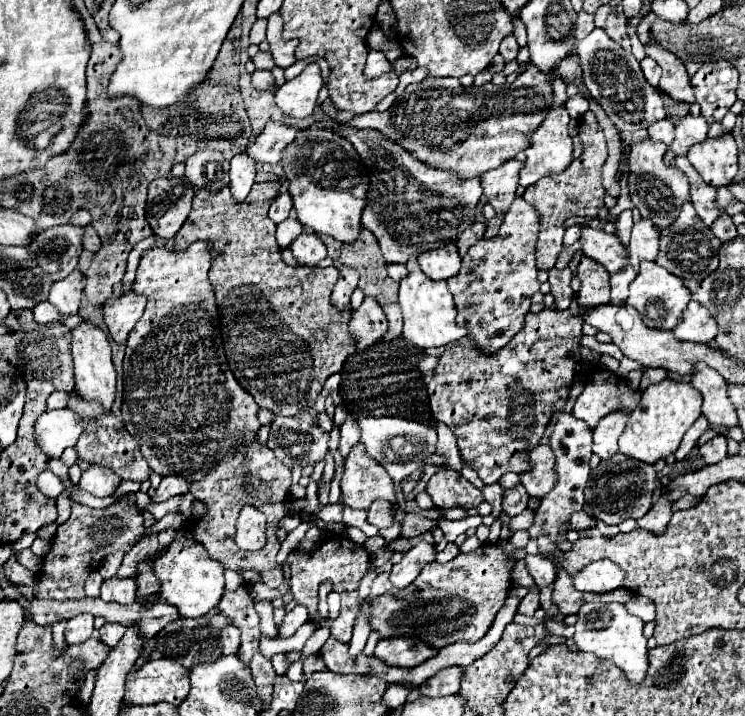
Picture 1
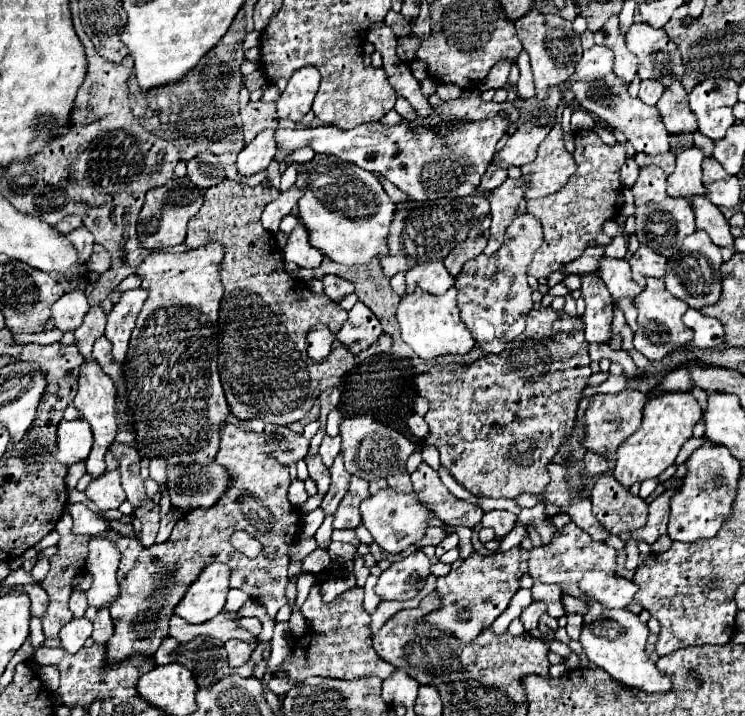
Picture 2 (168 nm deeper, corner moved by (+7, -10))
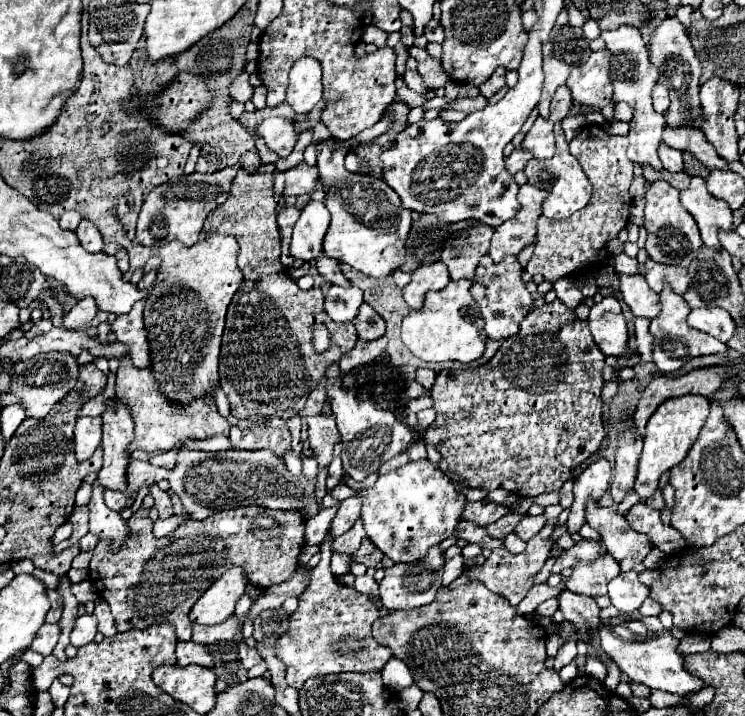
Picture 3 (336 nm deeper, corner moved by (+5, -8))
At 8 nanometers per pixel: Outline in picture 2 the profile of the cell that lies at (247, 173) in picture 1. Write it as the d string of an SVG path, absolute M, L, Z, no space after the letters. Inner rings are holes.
M274 130L260 132L240 154L238 154L238 172L242 176L252 176L254 172L266 170L268 164L276 156L276 144L274 144Z

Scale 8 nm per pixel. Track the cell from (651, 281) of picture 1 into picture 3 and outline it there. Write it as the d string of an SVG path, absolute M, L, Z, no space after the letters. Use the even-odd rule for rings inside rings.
M664 286L664 290L660 292L660 306L662 306L660 314L650 320L650 334L654 338L652 358L654 358L654 364L660 372L674 372L680 366L684 366L688 358L694 358L700 354L724 354L728 350L726 344L722 344L716 338L712 338L700 330L694 330L686 324L686 316L690 312L690 306L670 286Z

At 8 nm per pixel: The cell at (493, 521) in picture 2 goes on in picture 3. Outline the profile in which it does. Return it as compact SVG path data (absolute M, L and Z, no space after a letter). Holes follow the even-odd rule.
M526 514L526 516L516 524L514 534L516 534L520 540L528 542L534 534L538 534L538 532L542 530L544 524L546 524L546 518L544 518L544 516L530 516L530 514Z

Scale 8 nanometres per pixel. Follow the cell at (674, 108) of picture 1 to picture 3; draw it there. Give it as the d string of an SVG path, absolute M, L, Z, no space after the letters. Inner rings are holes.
M684 152L684 172L686 174L700 174L702 178L708 176L708 168L690 152Z

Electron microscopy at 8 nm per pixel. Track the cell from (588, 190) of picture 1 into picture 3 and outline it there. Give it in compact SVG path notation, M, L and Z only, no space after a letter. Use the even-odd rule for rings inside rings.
M584 126L574 140L570 142L570 152L580 160L584 174L592 182L592 198L590 202L578 210L576 214L564 220L552 220L544 214L538 218L538 242L530 262L526 264L528 274L542 274L546 280L556 282L572 272L584 268L598 268L606 262L608 252L604 244L628 224L628 210L630 210L630 182L634 178L632 162L626 156L628 138L626 136L612 136L600 130L598 126Z

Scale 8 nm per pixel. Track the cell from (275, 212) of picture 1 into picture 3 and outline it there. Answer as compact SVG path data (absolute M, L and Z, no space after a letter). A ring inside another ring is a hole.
M304 162L286 172L286 188L282 196L302 196L314 192L318 182L318 168L310 168Z

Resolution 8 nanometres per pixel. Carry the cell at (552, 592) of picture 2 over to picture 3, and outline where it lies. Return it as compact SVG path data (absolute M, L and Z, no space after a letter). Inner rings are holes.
M562 590L558 594L558 604L560 604L560 612L564 614L564 618L576 624L584 640L588 638L588 628L598 628L600 608L596 606L594 598L574 594L570 590Z

